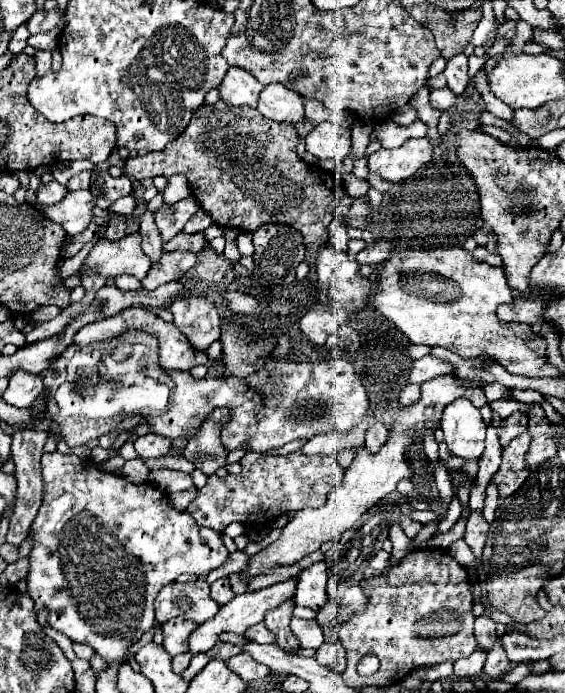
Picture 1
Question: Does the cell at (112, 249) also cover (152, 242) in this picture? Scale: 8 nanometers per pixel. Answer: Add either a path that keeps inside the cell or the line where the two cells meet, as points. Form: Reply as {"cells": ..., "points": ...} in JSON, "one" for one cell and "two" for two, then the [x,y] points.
{"cells":"two","points":[[138,233],[141,235],[142,238],[142,249],[144,250],[144,253],[149,257],[152,267]]}

